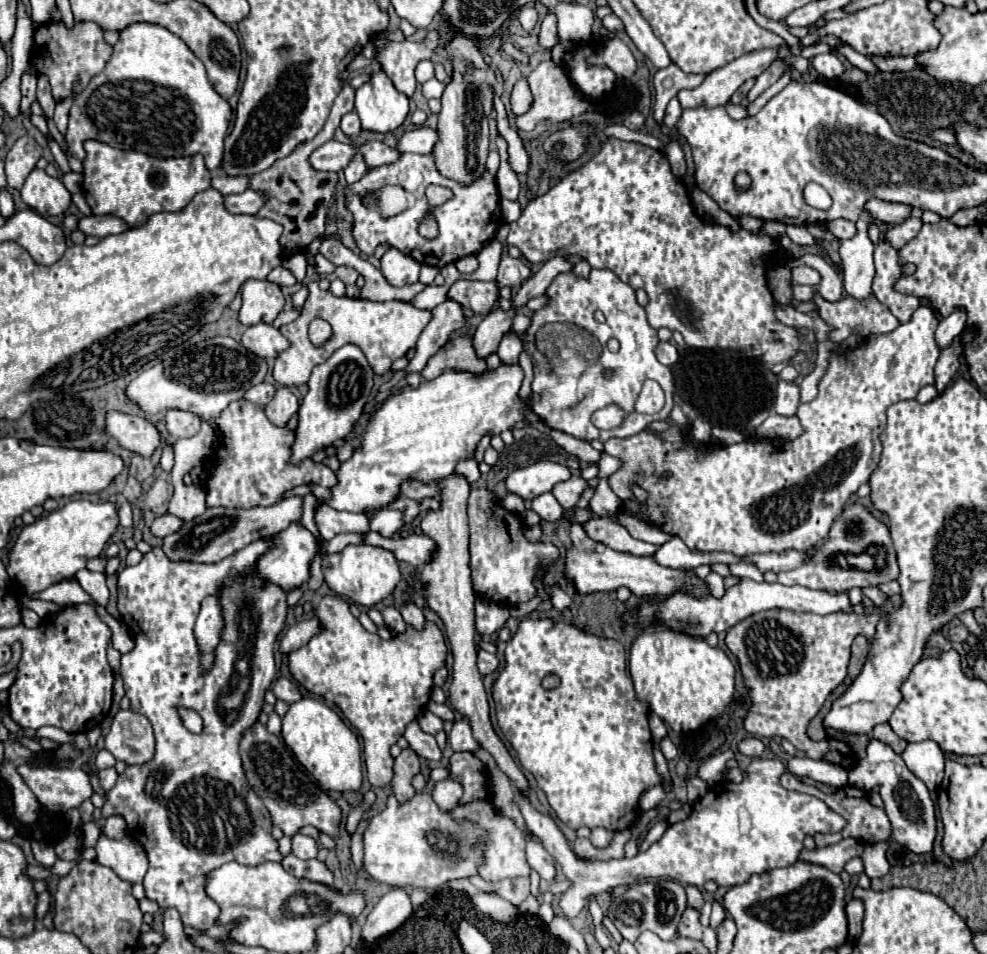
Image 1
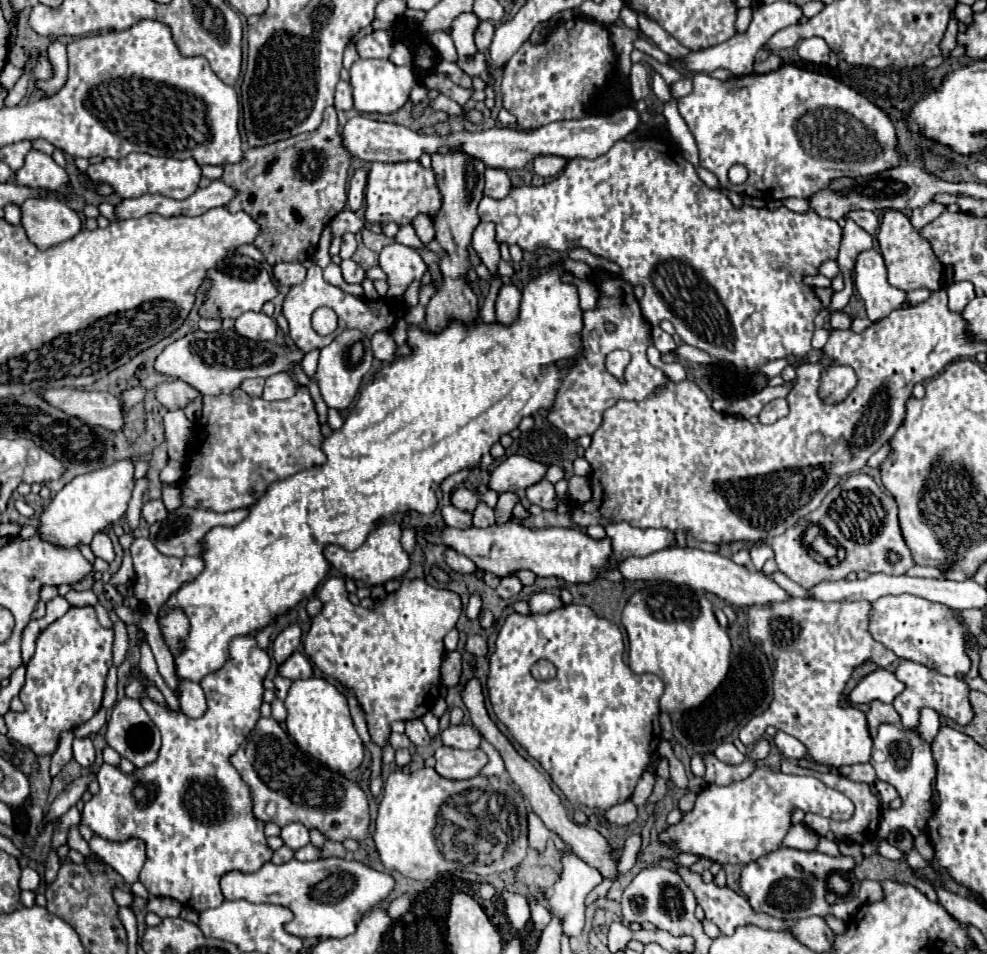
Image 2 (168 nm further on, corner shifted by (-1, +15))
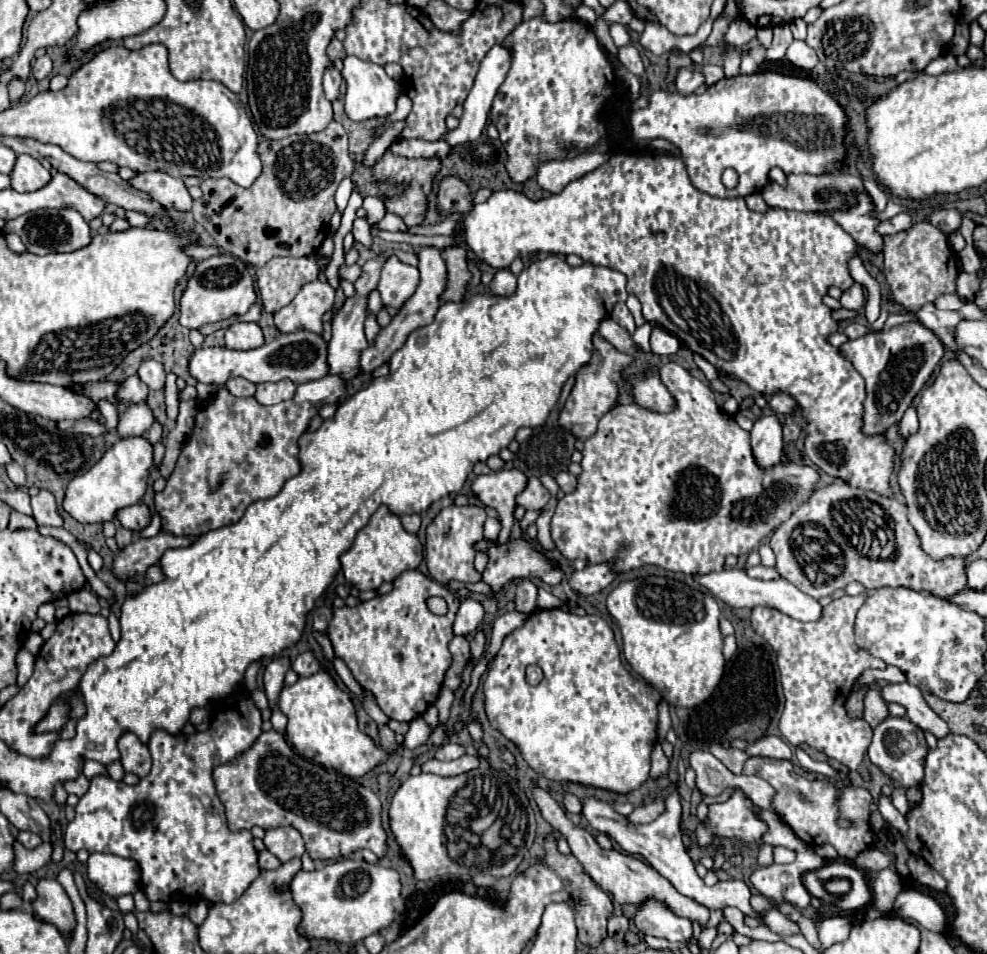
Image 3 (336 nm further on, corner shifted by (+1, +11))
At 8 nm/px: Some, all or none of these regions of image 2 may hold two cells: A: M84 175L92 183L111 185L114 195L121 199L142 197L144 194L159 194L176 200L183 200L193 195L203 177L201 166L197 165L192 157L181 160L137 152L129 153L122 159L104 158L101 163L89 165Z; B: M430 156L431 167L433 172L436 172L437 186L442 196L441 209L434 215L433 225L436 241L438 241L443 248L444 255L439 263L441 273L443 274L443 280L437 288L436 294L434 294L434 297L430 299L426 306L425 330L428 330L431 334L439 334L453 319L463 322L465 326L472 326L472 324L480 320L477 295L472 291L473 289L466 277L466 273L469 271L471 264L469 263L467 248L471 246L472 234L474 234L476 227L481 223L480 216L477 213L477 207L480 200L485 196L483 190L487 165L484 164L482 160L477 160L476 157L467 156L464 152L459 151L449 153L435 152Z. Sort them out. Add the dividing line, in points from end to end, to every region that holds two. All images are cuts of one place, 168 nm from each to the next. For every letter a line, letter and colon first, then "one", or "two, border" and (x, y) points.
A: one
B: one

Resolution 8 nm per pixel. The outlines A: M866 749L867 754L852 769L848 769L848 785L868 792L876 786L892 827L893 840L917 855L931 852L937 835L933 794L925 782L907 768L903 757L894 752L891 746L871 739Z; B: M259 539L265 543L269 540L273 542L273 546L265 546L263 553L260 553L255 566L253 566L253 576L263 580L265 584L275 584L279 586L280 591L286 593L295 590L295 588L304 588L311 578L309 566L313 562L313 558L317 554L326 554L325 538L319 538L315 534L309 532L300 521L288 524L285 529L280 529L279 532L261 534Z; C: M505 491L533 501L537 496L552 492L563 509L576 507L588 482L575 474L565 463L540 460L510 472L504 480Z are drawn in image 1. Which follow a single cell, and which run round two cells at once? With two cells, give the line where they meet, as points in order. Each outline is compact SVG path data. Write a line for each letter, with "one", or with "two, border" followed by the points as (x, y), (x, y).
A: one
B: one
C: two, border (573, 474), (567, 479), (559, 481), (551, 489), (552, 491)

